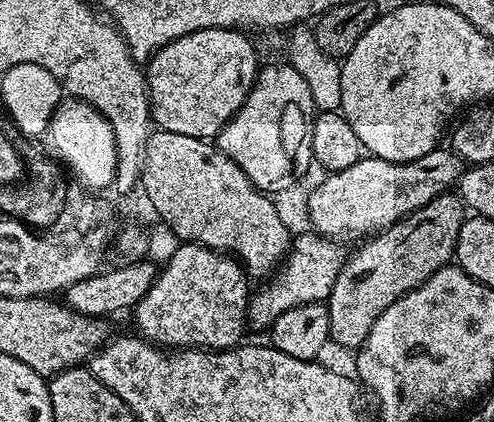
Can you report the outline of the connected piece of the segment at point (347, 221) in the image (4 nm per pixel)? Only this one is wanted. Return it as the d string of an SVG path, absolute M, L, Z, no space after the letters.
M438 148L410 162L388 162L362 156L351 168L334 170L309 194L309 222L325 238L346 240L356 234L372 236L423 208L440 194L448 194L461 180L463 163L449 148Z

